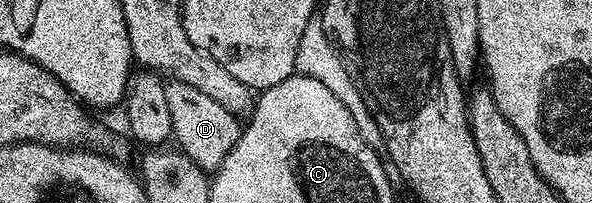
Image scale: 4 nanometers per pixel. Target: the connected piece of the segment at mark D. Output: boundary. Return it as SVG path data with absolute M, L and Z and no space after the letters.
M168 81L165 82L164 88L166 102L170 105L172 134L175 142L180 142L177 143L179 150L189 155L204 172L215 172L238 141L242 130L241 120L226 109L222 109L222 105L212 103L210 97L206 97L206 93L198 93L198 89L190 85Z

